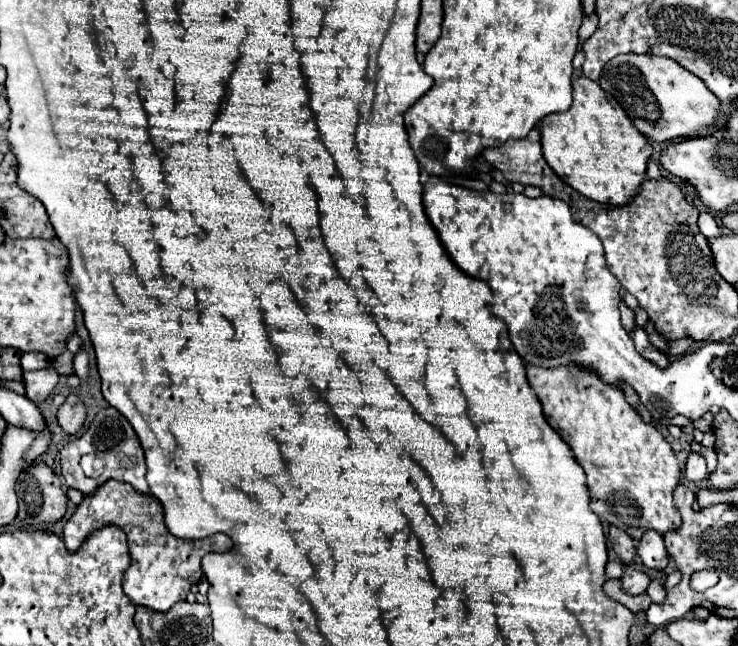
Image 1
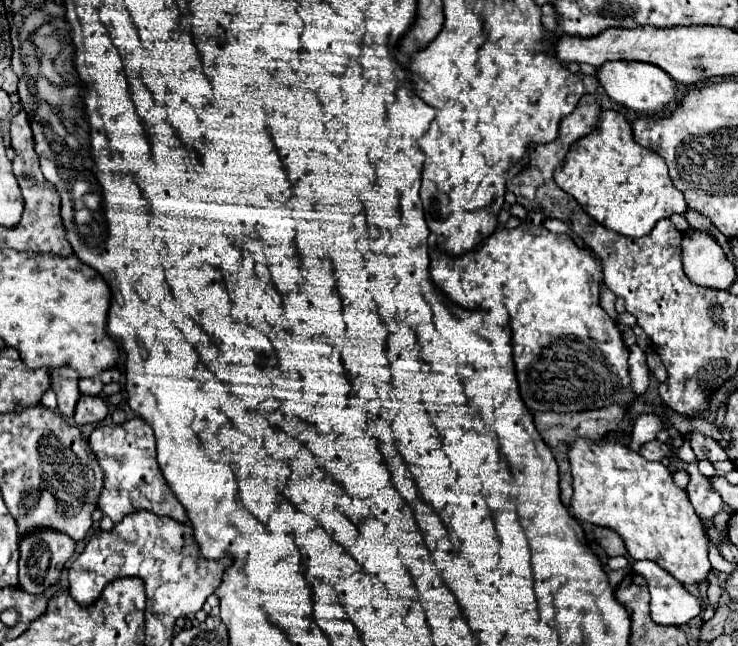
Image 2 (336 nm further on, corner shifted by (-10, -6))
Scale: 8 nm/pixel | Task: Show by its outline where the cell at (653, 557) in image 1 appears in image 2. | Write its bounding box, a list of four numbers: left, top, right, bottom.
[633,560,701,626]

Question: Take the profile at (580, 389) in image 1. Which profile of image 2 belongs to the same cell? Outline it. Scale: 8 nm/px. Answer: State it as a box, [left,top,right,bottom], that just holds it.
[569,436,711,584]

